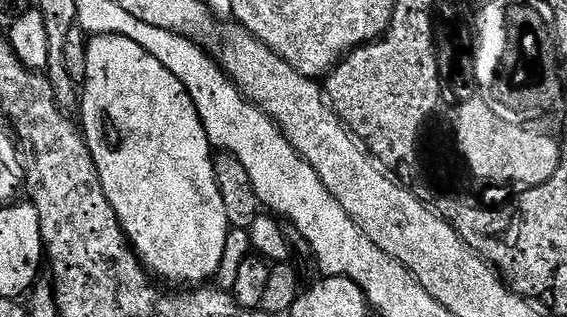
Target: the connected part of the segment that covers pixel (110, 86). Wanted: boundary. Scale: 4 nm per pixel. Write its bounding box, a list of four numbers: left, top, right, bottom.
[79,34,230,286]

